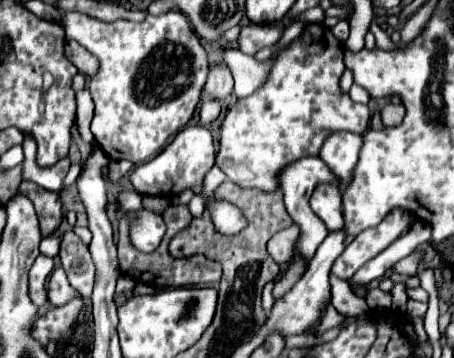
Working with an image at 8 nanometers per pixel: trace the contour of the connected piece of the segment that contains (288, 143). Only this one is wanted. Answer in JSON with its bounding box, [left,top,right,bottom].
[217,24,371,190]

